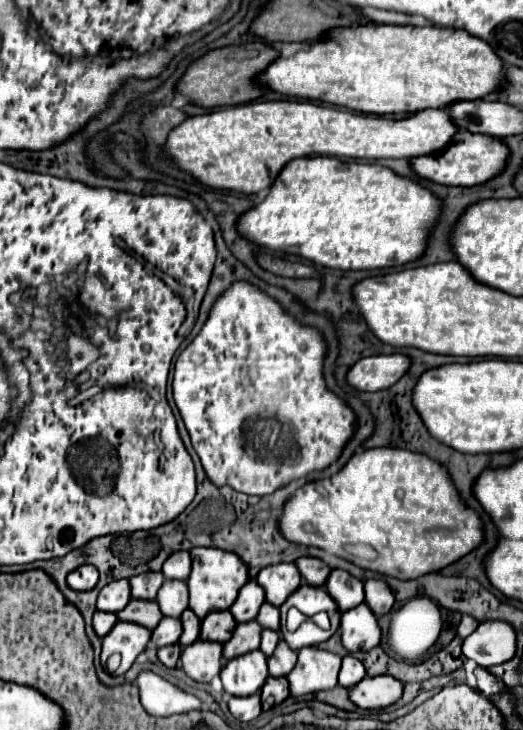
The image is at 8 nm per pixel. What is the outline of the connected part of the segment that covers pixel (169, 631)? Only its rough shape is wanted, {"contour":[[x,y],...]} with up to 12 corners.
{"contour":[[163,618],[153,630],[157,648],[177,644],[181,636],[179,618]]}

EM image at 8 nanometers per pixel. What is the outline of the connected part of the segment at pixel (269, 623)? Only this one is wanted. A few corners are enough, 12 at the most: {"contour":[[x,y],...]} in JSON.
{"contour":[[263,604],[257,618],[263,628],[279,630],[279,608]]}

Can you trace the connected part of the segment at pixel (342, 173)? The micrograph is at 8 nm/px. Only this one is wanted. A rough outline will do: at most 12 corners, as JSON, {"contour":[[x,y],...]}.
{"contour":[[287,162],[237,234],[325,268],[403,266],[439,200],[381,164]]}

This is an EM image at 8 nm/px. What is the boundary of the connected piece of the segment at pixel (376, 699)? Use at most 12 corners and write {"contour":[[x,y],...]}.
{"contour":[[391,676],[363,678],[349,698],[379,710],[403,696],[403,682]]}

